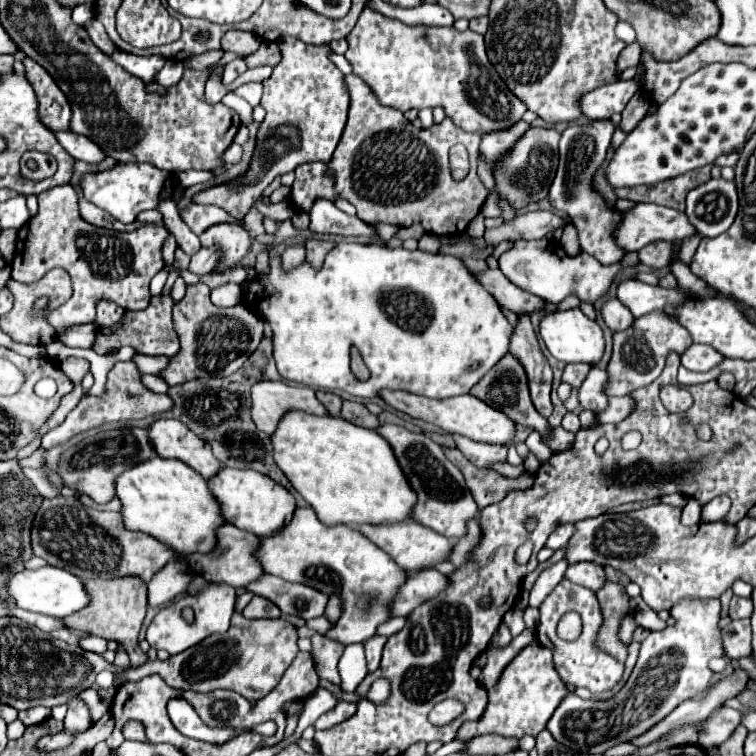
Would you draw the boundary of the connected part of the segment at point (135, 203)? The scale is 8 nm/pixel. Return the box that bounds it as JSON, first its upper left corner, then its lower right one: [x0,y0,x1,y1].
[80,163,174,223]

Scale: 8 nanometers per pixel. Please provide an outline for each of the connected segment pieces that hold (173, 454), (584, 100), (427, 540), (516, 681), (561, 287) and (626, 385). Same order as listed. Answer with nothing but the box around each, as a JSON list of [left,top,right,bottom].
[[148,419,220,479],[578,79,638,121],[358,519,452,573],[458,641,568,739],[498,239,620,303],[606,309,692,395]]

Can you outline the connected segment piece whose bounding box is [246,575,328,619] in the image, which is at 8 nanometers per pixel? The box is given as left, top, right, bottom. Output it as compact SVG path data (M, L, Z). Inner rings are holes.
M262 575L258 581L252 581L246 591L266 597L278 605L282 613L298 615L302 619L314 619L324 615L328 597L318 589L312 589L302 583L288 583L284 579Z

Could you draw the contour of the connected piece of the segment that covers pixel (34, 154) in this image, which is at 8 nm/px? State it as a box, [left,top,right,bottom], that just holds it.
[20,151,56,181]

